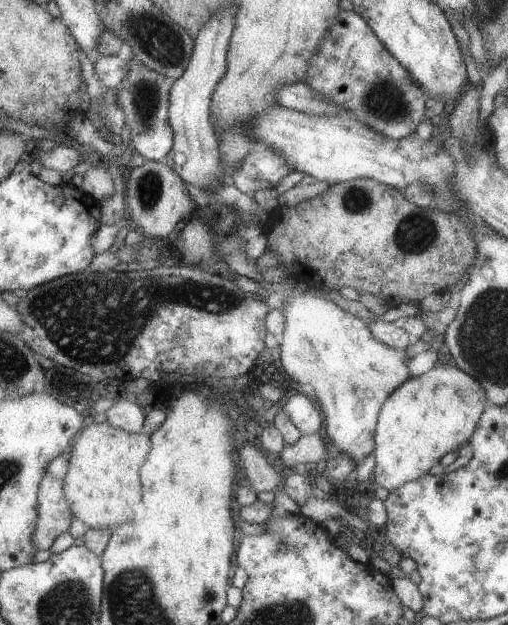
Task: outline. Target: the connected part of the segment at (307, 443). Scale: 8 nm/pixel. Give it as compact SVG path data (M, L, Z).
M322 433L313 436L302 435L297 444L293 446L285 444L284 449L279 453L278 459L287 468L287 471L291 470L297 463L305 463L313 467L314 463L325 455L327 447L327 441L325 441Z

